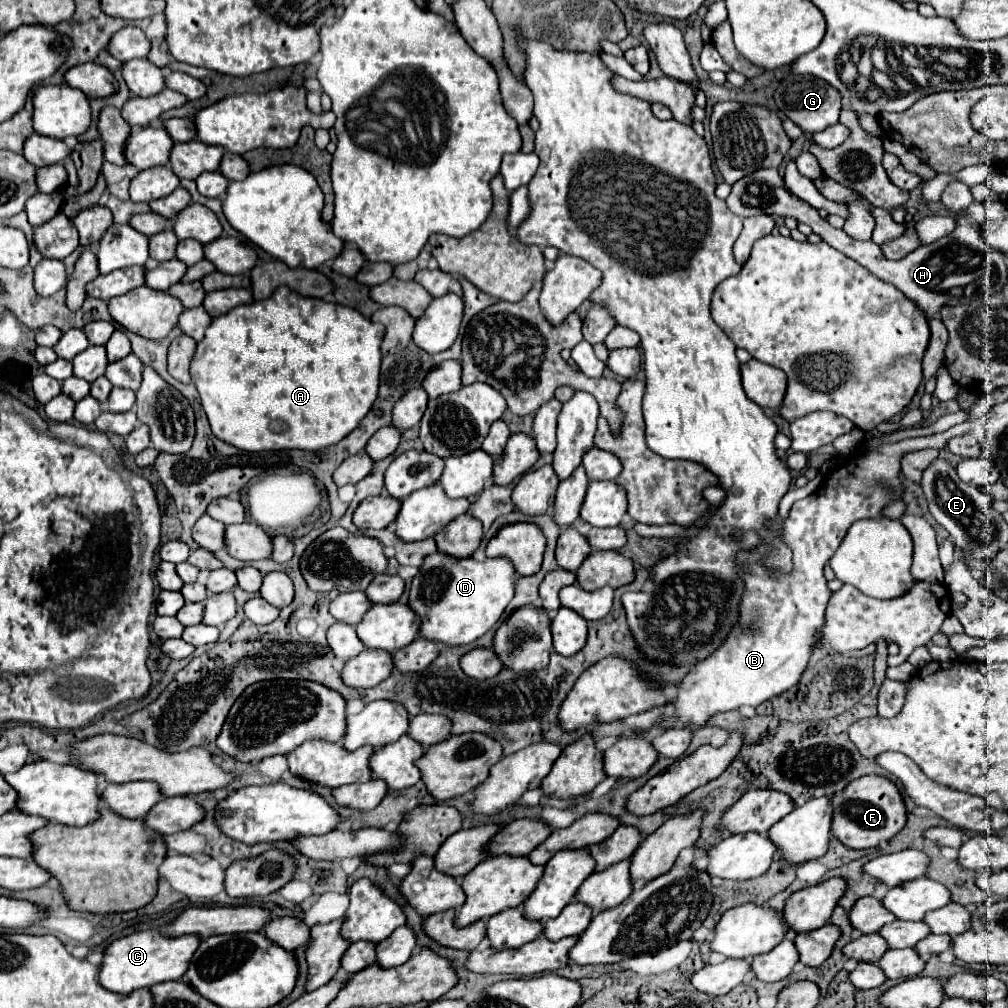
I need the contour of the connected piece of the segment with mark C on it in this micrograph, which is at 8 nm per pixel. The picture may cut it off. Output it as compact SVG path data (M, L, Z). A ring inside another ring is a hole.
M161 930L133 932L107 946L103 962L101 962L99 982L111 992L131 994L133 990L149 988L159 982L181 980L185 974L185 968L189 968L189 960L193 958L197 944L201 944L201 936L169 938L169 936L161 936Z

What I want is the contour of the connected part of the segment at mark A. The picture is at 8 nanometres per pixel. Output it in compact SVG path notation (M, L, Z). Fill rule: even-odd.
M281 286L273 292L271 298L267 300L255 300L251 304L241 304L237 308L233 308L231 312L227 312L225 316L217 316L213 318L211 326L205 332L205 338L197 344L195 356L191 360L191 378L199 390L201 396L201 406L209 418L211 430L213 434L231 444L237 446L239 450L247 450L247 452L263 452L263 450L291 450L291 448L299 448L299 450L321 450L327 446L337 444L339 440L343 440L351 430L357 428L357 424L365 418L365 414L371 410L375 398L377 398L377 390L379 390L379 370L381 370L381 340L385 334L385 326L371 322L369 318L365 318L361 312L357 312L355 308L349 306L341 306L335 302L325 302L321 298L309 298L309 296L301 296L297 292L293 292L287 286Z

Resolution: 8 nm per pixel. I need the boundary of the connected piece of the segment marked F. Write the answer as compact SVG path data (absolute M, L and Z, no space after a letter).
M861 776L833 796L833 834L849 848L877 848L907 824L907 806L899 788L881 776Z

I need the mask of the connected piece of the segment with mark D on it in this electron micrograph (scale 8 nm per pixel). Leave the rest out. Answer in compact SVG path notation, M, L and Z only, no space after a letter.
M443 552L427 556L425 562L421 564L419 574L413 578L411 592L409 592L409 606L421 618L419 636L425 636L435 642L451 644L451 646L469 644L469 642L481 638L491 626L495 626L495 622L501 618L507 604L513 600L515 584L517 584L515 576L517 576L517 572L507 558L487 558L483 562L477 562L475 558L459 560L459 558L447 556Z

